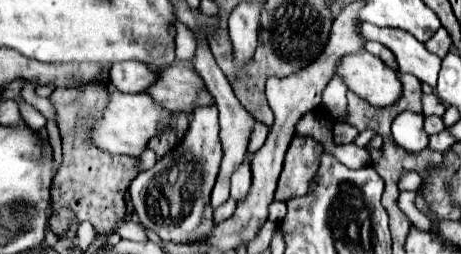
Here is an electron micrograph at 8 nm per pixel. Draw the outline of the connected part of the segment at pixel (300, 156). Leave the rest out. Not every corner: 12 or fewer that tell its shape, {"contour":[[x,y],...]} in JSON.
{"contour":[[293,137],[285,155],[277,201],[305,195],[323,145]]}

